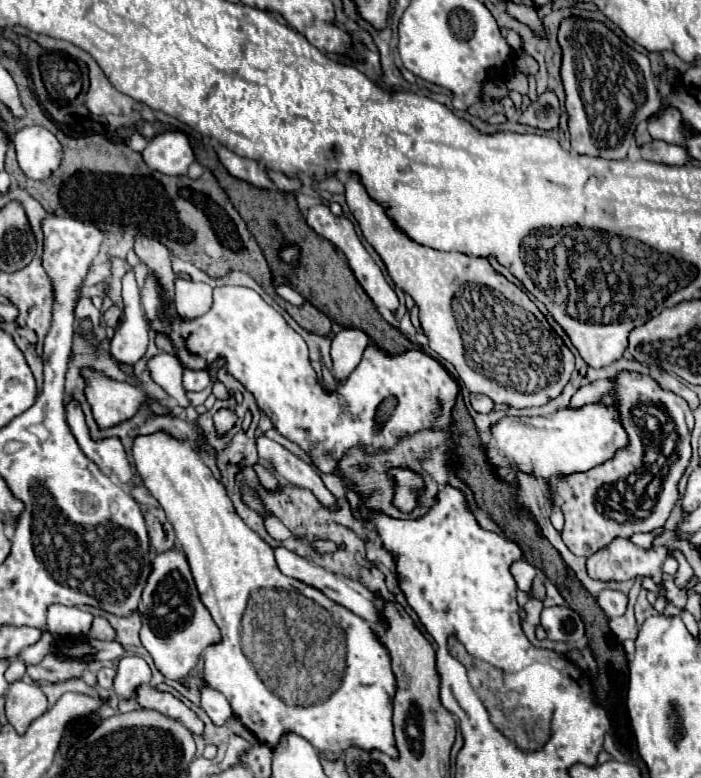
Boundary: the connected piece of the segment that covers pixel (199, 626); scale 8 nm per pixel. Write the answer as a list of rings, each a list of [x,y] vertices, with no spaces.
[[[179,548],[155,556],[151,580],[147,580],[143,604],[139,604],[139,614],[143,620],[141,644],[153,656],[155,666],[171,680],[183,680],[193,670],[207,644],[219,642],[219,628],[203,608],[195,590],[187,556]]]

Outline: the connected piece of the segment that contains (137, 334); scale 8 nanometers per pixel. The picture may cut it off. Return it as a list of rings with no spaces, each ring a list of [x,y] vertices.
[[[133,272],[123,278],[123,300],[123,320],[113,334],[111,354],[117,362],[133,366],[145,354],[149,342],[149,328],[143,318],[139,288]]]

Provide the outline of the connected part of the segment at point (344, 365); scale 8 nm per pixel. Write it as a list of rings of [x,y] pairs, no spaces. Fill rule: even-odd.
[[[343,328],[331,344],[331,358],[333,358],[333,372],[335,380],[341,382],[349,376],[349,372],[359,364],[363,350],[371,338],[359,328]]]

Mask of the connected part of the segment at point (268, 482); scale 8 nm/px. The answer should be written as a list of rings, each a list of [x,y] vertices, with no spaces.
[[[255,464],[255,470],[257,470],[257,476],[261,480],[261,484],[265,488],[271,488],[271,490],[277,490],[279,488],[279,480],[273,476],[273,472],[261,464]]]

